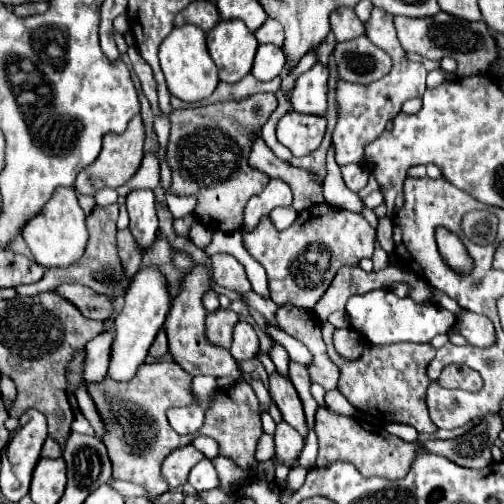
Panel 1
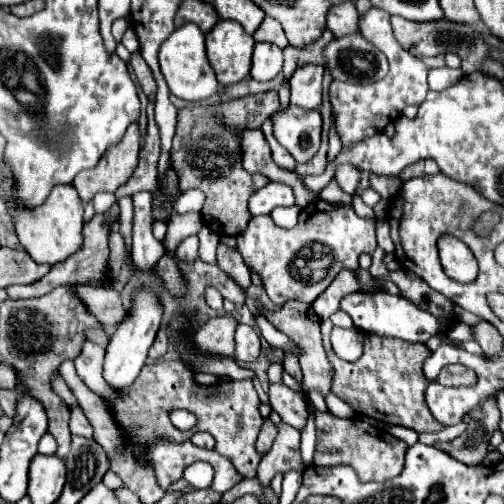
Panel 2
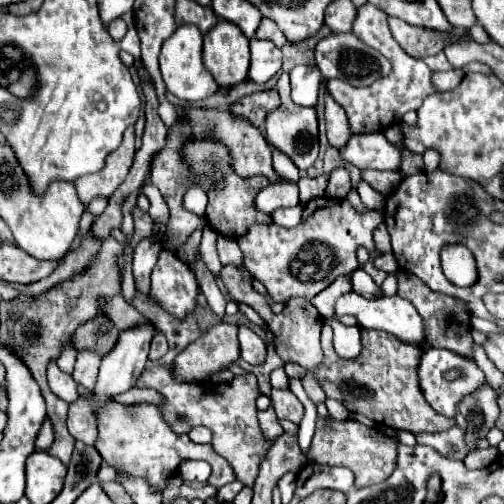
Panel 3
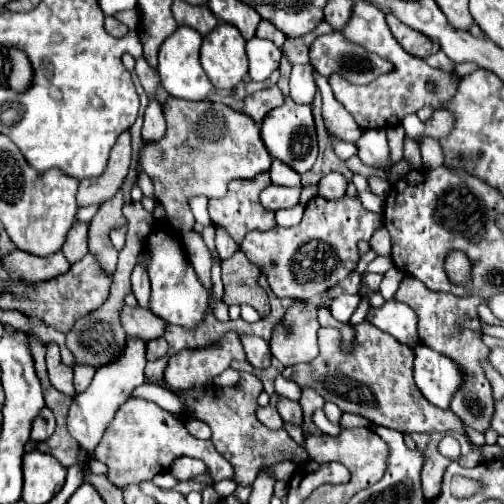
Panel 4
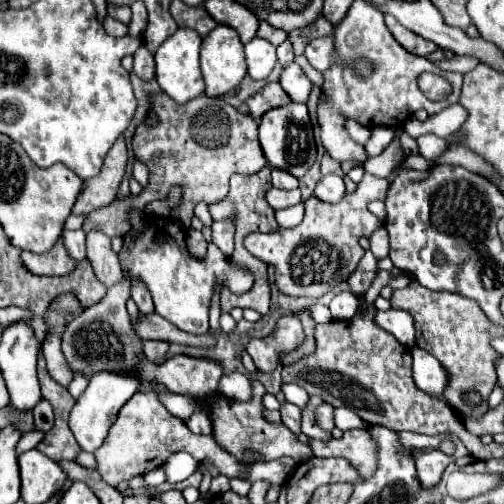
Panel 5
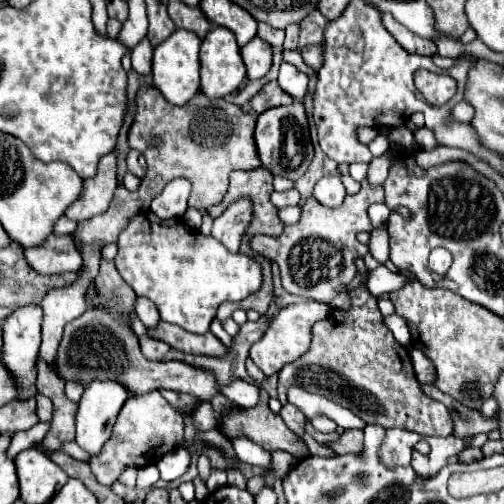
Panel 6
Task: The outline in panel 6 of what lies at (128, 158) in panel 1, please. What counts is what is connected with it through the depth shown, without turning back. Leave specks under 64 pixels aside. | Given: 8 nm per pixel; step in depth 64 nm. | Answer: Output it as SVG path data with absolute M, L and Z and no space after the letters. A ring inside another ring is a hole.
M112 150L110 154L100 158L96 176L84 180L84 188L82 188L80 198L66 210L66 216L70 220L80 222L80 220L96 216L108 208L108 204L112 202L114 190L118 186L118 172L116 172L118 164L116 164L116 160L118 160L116 150Z

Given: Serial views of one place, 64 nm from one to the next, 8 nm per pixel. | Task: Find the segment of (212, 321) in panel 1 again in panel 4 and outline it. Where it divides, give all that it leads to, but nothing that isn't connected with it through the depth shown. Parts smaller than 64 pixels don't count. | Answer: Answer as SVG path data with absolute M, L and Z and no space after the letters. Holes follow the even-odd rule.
M226 332L224 338L206 348L192 348L174 354L164 370L164 380L174 390L184 390L192 386L212 384L212 378L224 372L232 360L246 360L240 348L240 338L236 332Z

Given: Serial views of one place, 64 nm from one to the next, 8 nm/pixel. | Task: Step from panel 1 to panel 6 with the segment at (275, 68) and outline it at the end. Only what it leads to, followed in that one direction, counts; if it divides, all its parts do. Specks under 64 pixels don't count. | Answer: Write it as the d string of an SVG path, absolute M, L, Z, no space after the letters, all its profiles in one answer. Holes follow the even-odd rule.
M256 36L246 46L242 46L242 58L250 80L264 78L272 68L272 46Z

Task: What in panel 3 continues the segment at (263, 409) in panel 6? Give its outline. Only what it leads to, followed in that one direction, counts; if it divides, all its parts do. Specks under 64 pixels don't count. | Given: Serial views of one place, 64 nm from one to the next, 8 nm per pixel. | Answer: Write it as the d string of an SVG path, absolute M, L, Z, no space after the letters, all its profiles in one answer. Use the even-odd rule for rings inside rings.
M152 366L142 372L136 382L136 388L152 388L162 394L162 404L158 406L162 418L168 422L174 434L188 434L194 426L206 426L214 434L214 450L224 456L236 472L236 478L246 486L254 486L258 476L260 460L266 456L272 442L264 440L262 430L258 426L258 408L256 398L260 396L258 382L254 374L238 376L226 384L214 382L178 382L174 378L172 366ZM178 414L184 414L186 420L178 420Z

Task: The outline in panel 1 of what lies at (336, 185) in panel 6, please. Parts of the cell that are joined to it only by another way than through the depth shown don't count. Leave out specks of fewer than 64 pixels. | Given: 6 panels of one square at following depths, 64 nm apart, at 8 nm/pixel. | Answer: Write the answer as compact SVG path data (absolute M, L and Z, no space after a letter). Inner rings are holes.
M346 164L346 166L342 166L342 176L344 176L344 182L346 182L346 186L350 188L350 190L354 190L354 192L358 192L358 190L362 190L366 184L368 184L368 170L364 168L364 166L360 166L360 164Z

